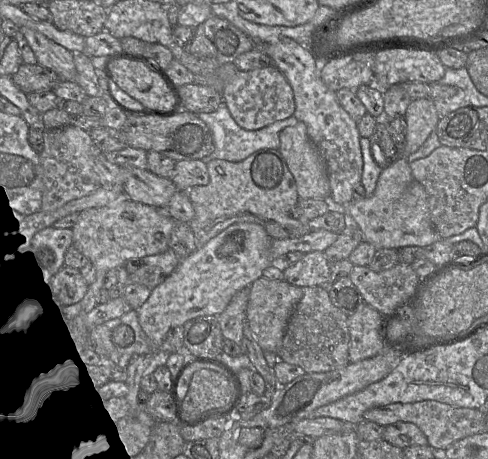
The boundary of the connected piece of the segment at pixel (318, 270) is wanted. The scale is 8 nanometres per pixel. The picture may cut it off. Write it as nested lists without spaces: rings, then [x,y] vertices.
[[[324,252],[303,254],[300,260],[283,269],[283,279],[298,287],[325,285],[330,277],[330,263]]]

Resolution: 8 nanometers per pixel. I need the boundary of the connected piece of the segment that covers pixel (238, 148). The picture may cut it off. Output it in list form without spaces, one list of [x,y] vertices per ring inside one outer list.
[[[224,102],[213,112],[200,112],[195,114],[207,124],[213,135],[214,151],[202,159],[206,164],[212,159],[223,159],[231,162],[241,161],[263,147],[279,149],[280,131],[298,121],[294,115],[292,115],[258,130],[245,130],[235,122]]]

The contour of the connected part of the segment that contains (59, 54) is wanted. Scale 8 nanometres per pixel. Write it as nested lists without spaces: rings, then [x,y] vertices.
[[[28,27],[19,28],[35,54],[37,63],[55,72],[60,81],[76,82],[73,52]]]

